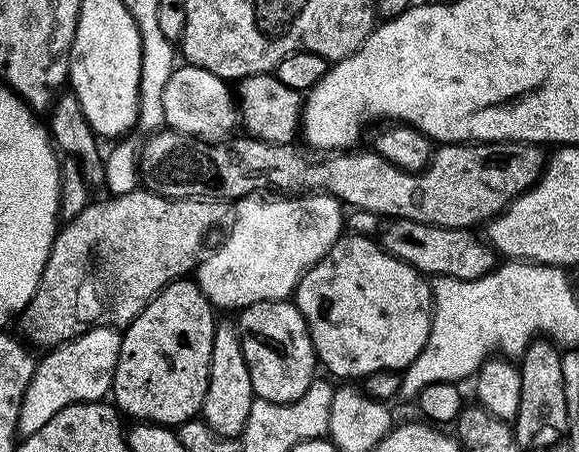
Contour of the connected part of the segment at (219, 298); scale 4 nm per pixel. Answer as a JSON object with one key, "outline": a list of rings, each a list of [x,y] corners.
{"outline":[[[307,192],[302,196],[279,196],[274,200],[253,193],[238,199],[234,206],[235,223],[231,226],[231,235],[224,240],[223,247],[216,254],[208,253],[198,263],[193,274],[194,281],[199,283],[201,292],[205,292],[212,306],[220,311],[238,312],[244,306],[252,306],[258,302],[281,302],[290,299],[295,289],[299,287],[303,273],[310,266],[327,257],[333,244],[345,230],[344,207],[339,199],[326,192]]]}

